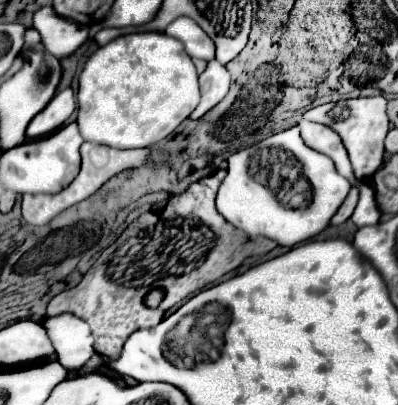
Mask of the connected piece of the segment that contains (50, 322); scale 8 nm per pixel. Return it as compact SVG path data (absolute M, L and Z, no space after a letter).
M62 314L46 318L44 328L64 368L80 370L96 354L92 348L90 328L84 320L72 314Z

